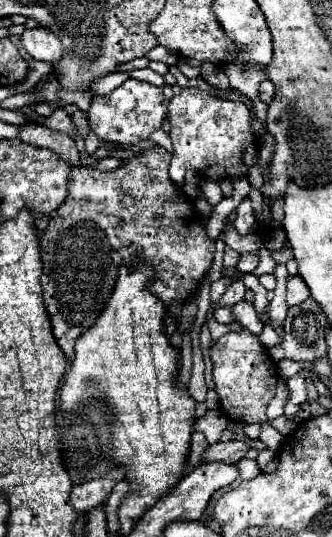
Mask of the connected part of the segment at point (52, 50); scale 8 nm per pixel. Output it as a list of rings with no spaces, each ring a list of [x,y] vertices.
[[[34,28],[34,30],[26,30],[20,36],[20,42],[24,46],[24,50],[34,58],[34,60],[42,60],[42,62],[50,62],[56,64],[60,62],[60,58],[64,56],[64,48],[60,38],[56,38],[56,34],[52,34],[46,28]]]

